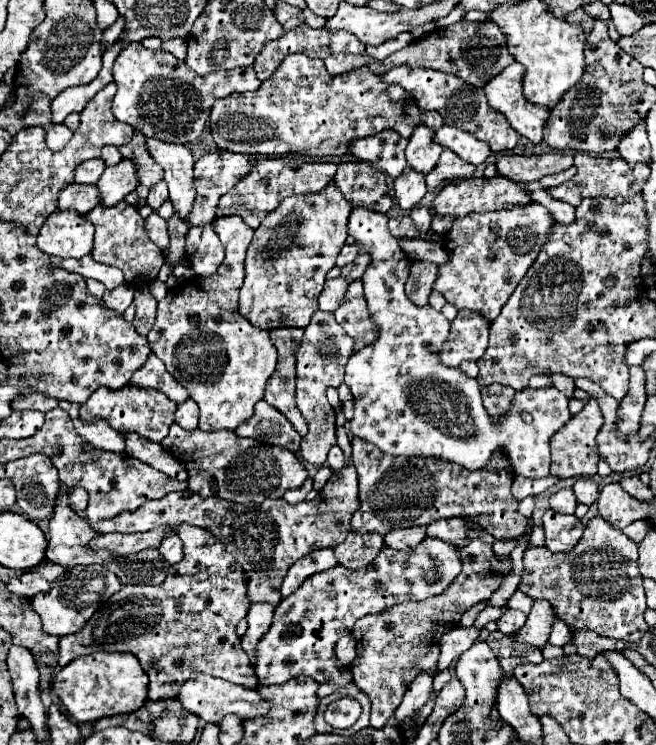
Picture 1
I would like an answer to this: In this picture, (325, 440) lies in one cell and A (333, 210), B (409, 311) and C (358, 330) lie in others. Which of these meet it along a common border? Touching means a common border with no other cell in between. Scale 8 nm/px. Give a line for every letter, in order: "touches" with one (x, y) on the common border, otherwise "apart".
A: touches (310, 318)
B: touches (344, 367)
C: touches (344, 331)

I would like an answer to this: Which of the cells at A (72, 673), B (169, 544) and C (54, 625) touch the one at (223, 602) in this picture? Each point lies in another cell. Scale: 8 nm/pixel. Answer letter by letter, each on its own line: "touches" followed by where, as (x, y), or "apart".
A: touches (121, 652)
B: touches (182, 548)
C: touches (93, 613)

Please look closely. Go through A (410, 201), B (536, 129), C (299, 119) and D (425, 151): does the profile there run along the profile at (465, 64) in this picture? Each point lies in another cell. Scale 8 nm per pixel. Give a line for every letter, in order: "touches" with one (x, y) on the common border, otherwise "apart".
A: apart
B: touches (499, 73)
C: touches (371, 70)
D: apart

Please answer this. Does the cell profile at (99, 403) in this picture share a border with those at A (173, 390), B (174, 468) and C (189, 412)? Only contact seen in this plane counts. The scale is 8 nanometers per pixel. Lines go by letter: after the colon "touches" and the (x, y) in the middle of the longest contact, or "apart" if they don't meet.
A: touches (156, 389)
B: touches (142, 436)
C: touches (173, 414)

